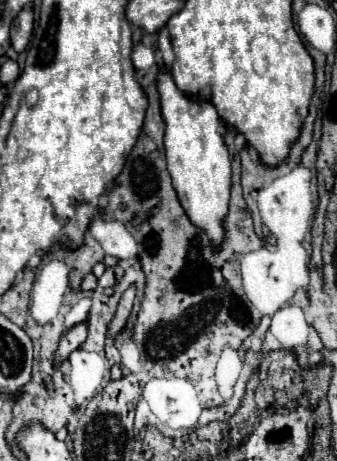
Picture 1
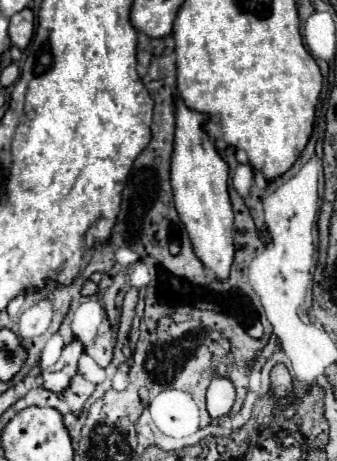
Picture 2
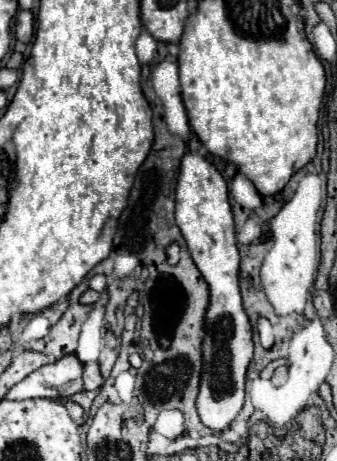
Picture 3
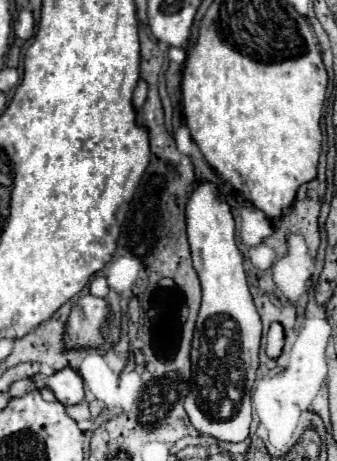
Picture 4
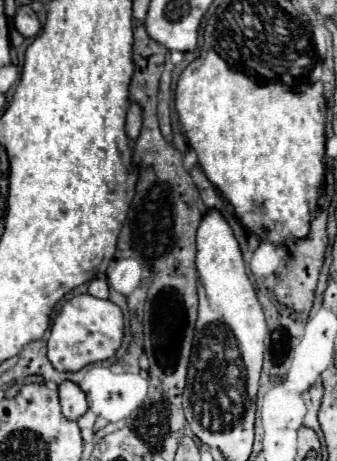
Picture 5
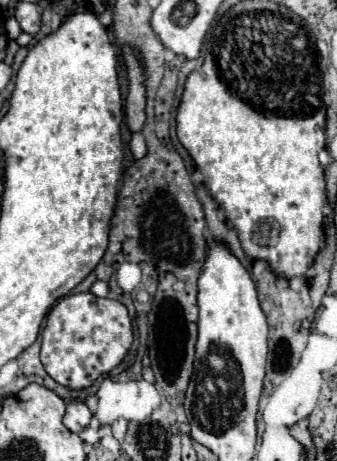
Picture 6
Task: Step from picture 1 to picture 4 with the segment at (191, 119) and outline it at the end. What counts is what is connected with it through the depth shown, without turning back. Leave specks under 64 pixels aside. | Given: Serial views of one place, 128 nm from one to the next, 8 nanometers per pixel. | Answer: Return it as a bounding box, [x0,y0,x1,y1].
[184,182,262,442]

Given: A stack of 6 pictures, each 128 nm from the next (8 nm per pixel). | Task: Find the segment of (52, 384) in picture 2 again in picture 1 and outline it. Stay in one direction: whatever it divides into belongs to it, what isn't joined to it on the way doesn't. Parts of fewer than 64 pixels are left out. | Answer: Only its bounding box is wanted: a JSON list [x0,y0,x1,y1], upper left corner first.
[54,324,86,366]

